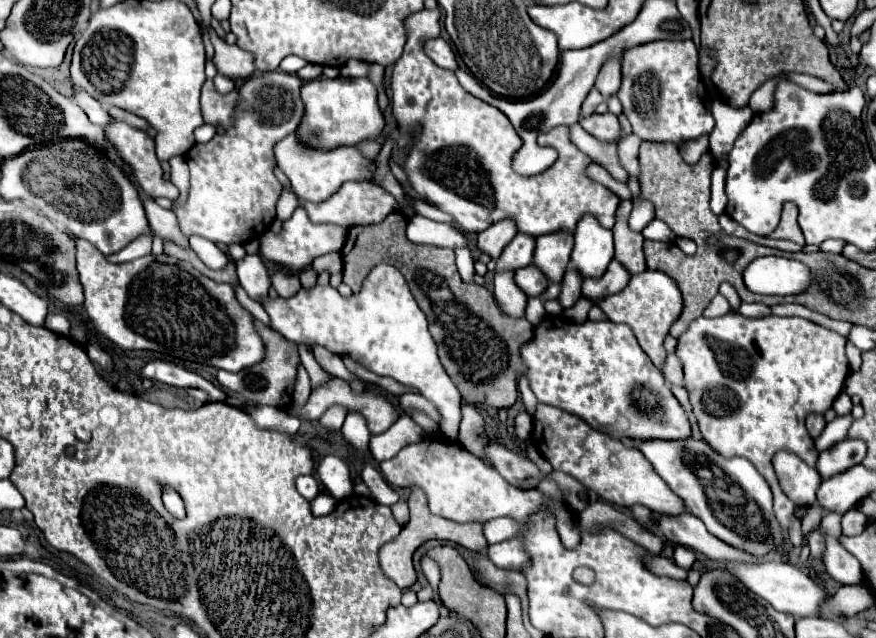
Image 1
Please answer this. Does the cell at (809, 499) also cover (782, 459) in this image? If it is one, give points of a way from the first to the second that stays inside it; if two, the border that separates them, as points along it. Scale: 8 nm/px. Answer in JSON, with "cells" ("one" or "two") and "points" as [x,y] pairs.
{"cells":"one","points":[[795,480]]}

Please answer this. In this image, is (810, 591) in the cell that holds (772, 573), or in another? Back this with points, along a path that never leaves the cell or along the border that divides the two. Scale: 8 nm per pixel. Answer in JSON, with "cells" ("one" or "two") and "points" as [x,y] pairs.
{"cells":"one","points":[[806,595]]}

